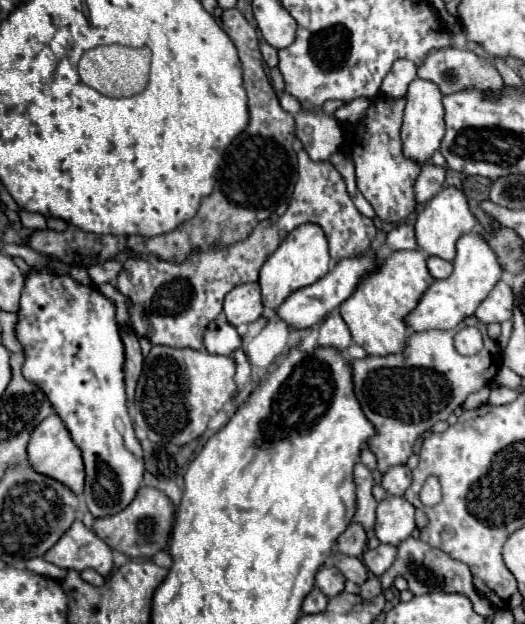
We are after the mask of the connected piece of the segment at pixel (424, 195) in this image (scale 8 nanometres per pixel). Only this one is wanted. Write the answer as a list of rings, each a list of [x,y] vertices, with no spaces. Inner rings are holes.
[[[426,162],[422,166],[422,172],[414,184],[414,190],[416,190],[416,200],[420,204],[426,204],[430,202],[430,198],[434,194],[438,194],[444,186],[444,178],[446,178],[446,166],[436,166],[434,162]]]

